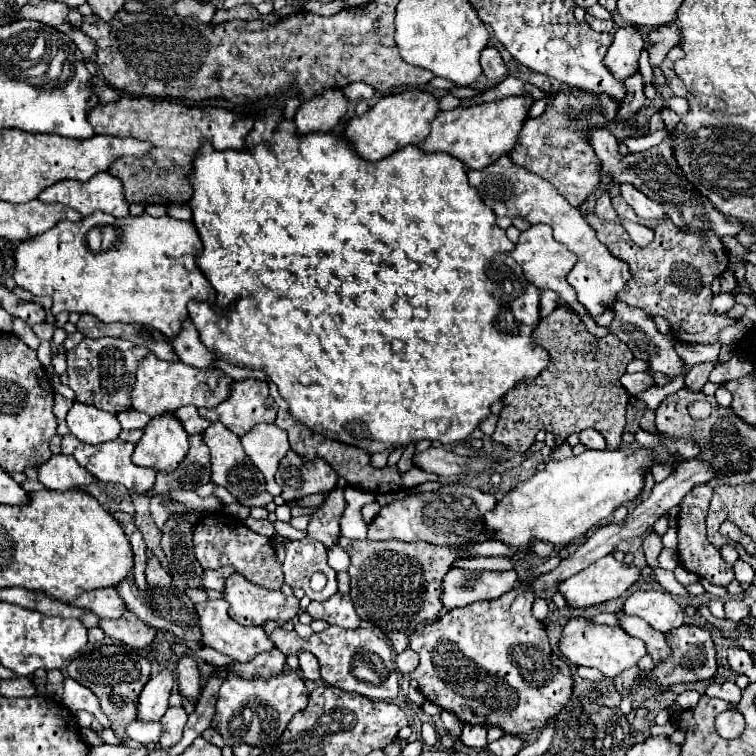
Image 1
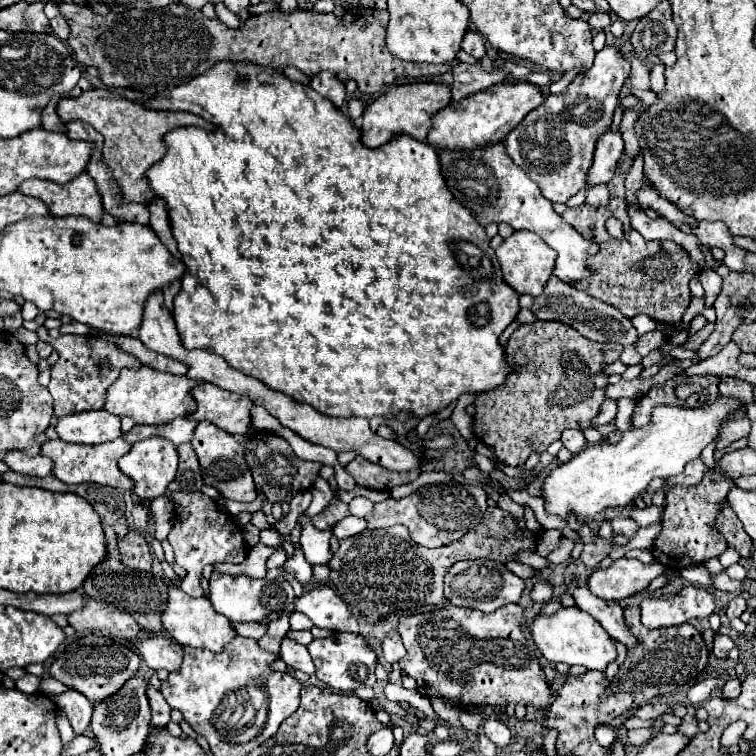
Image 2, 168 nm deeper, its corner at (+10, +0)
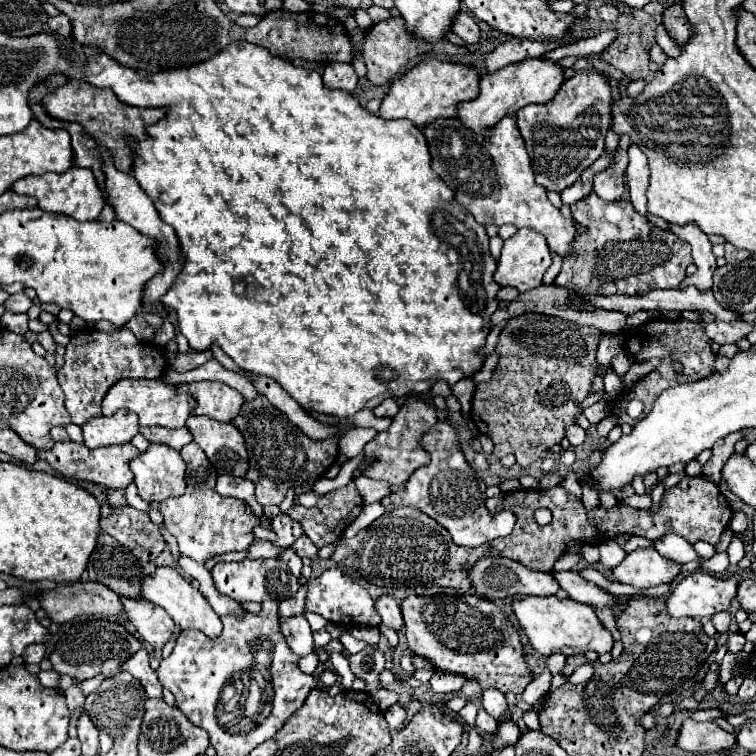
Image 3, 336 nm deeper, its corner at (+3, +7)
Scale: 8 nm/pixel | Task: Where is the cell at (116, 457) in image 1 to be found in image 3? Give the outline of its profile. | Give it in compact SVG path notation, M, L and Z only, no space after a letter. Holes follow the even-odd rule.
M57 441L49 451L45 451L45 461L65 477L79 479L79 481L93 481L93 483L109 487L109 489L125 489L133 481L129 461L137 455L139 455L139 449L133 447L131 443L87 449L83 443L75 443L75 441L61 443L61 441Z

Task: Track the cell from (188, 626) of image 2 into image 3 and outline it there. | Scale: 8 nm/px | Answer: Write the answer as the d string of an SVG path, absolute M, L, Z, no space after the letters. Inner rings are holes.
M159 567L153 575L149 575L147 581L143 583L141 595L147 601L163 607L171 615L175 625L179 625L181 629L197 629L197 631L203 631L207 637L213 637L213 639L217 639L221 635L223 625L221 625L219 615L213 611L209 601L205 601L203 593L199 589L191 587L191 583L183 575L179 575L173 567Z

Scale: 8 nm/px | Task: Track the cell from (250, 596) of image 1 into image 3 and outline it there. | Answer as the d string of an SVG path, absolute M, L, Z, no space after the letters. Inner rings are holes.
M243 559L239 563L217 563L211 569L213 581L219 589L219 593L235 599L237 603L247 603L247 601L255 601L255 603L263 603L267 599L273 599L277 603L293 597L299 591L299 581L297 577L289 571L289 567L277 559Z

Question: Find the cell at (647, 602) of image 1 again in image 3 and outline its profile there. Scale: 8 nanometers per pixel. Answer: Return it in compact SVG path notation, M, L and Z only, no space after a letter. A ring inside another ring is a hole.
M695 571L677 583L667 597L667 615L681 617L711 617L717 611L727 611L737 589L737 579L719 579L705 571Z

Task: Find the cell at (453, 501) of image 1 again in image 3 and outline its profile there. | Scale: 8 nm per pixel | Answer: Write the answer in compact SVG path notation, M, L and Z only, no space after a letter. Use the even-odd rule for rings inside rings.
M435 423L431 431L423 435L423 445L431 453L431 465L417 469L401 489L387 495L381 501L385 511L393 511L397 507L415 507L421 513L435 519L441 527L445 527L457 545L467 547L479 547L491 539L509 535L515 525L515 515L511 511L491 515L487 511L485 483L481 493L481 479L467 465L463 453L459 451L455 429L449 423Z

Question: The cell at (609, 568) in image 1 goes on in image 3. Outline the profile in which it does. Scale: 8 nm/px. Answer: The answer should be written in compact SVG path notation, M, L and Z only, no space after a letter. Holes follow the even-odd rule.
M637 549L629 553L613 571L613 579L637 589L671 583L681 571L679 563L661 557L655 549Z

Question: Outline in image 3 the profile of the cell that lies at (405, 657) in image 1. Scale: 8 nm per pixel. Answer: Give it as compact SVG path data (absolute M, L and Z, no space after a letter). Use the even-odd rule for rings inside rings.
M385 595L381 599L375 601L375 609L377 613L381 615L383 619L383 625L393 629L395 633L399 633L403 629L403 615L401 615L401 609L399 605L395 603L395 599L391 595Z

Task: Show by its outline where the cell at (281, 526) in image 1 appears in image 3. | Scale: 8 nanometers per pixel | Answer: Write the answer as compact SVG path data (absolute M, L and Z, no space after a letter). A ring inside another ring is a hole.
M305 533L293 543L293 549L297 551L299 557L309 557L311 561L319 561L319 549Z

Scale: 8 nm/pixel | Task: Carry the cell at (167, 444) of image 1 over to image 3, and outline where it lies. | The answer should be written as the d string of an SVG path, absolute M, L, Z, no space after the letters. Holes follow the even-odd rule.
M151 443L145 453L131 463L139 497L153 503L171 495L179 495L185 489L185 461L177 449L169 445Z

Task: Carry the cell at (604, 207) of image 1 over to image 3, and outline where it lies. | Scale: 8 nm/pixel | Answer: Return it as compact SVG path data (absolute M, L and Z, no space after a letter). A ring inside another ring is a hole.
M623 135L619 140L619 146L615 153L615 165L611 165L611 169L605 169L603 173L599 173L593 181L593 191L605 201L621 199L621 195L625 191L623 173L627 169L627 150L630 138L628 135Z

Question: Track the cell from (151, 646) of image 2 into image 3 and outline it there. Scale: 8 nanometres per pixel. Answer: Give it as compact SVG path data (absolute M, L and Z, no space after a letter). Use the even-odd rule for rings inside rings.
M123 597L123 607L125 607L131 623L137 627L141 637L153 649L161 649L173 637L175 623L165 613L165 609L157 607L155 603L143 601L143 599L133 601L133 599L125 599L125 597Z

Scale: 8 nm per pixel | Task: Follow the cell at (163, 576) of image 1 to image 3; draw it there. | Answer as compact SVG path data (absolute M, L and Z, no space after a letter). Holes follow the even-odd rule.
M129 505L117 507L109 517L101 519L101 529L125 545L139 561L155 561L165 547L163 535L149 515Z

